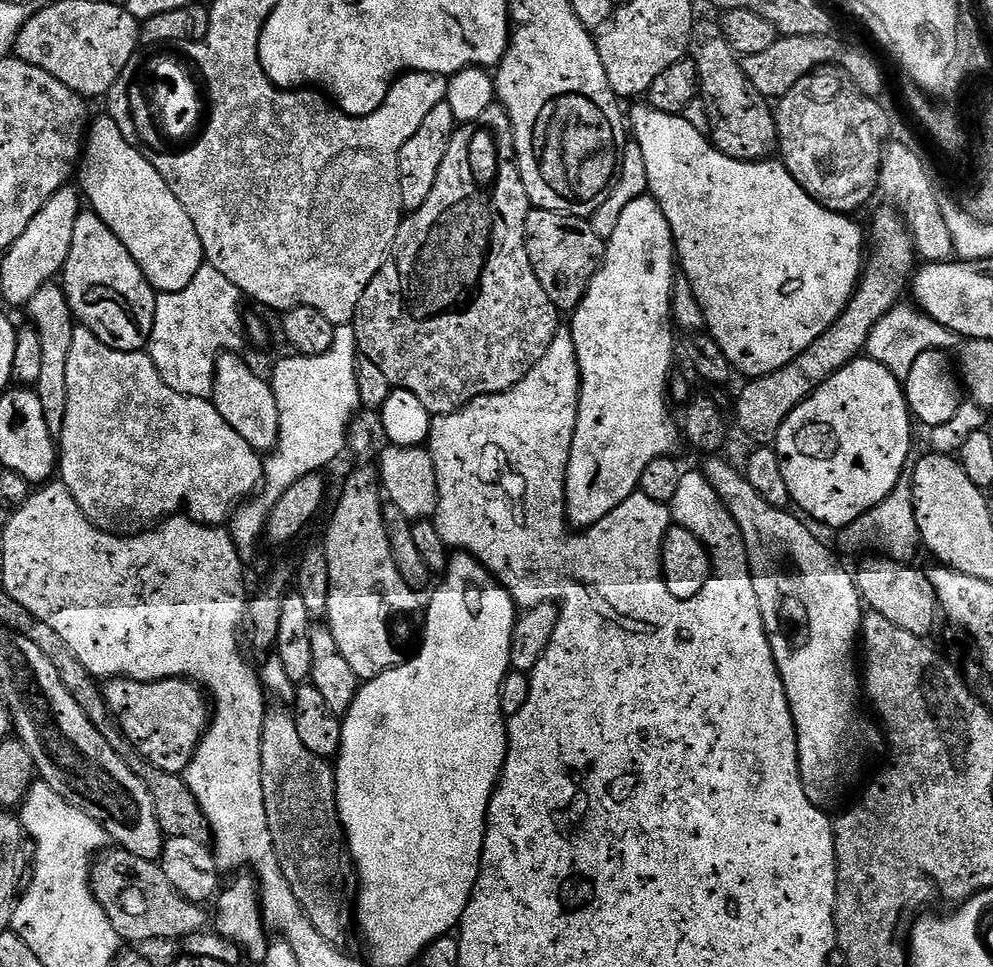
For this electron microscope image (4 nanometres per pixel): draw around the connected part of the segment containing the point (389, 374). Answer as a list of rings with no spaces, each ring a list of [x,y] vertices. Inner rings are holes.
[[[497,102],[490,106],[490,110],[486,110],[486,114],[482,114],[482,118],[478,118],[473,124],[461,124],[453,132],[446,158],[442,158],[442,166],[438,166],[438,178],[434,178],[434,190],[430,190],[430,198],[422,202],[417,212],[405,215],[382,270],[374,274],[370,286],[366,286],[362,294],[362,302],[358,302],[354,327],[359,355],[374,362],[374,366],[378,366],[378,370],[382,370],[386,378],[390,378],[393,389],[410,390],[410,394],[414,394],[414,398],[418,398],[418,402],[422,402],[422,406],[426,406],[426,410],[433,416],[457,412],[474,398],[498,394],[518,386],[518,382],[522,382],[522,378],[526,378],[526,374],[530,374],[530,370],[538,366],[538,362],[542,362],[546,350],[550,350],[550,344],[554,342],[556,331],[562,326],[561,313],[554,302],[546,298],[546,290],[542,290],[542,282],[538,282],[534,266],[530,266],[526,250],[526,218],[529,211],[526,186],[522,186],[522,174],[516,161],[512,119],[509,118],[508,111]]]

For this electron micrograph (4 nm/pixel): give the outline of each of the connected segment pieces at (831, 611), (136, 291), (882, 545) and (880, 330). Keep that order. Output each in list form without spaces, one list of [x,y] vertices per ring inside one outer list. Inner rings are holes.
[[[724,458],[705,459],[708,461],[702,467],[702,473],[740,528],[752,571],[754,594],[758,594],[758,610],[762,610],[770,650],[774,654],[774,662],[790,702],[790,714],[794,718],[800,777],[806,798],[810,798],[814,806],[827,809],[828,804],[839,798],[840,787],[851,782],[852,775],[864,760],[868,743],[876,736],[875,730],[868,728],[863,714],[856,712],[856,703],[862,700],[862,676],[858,671],[857,657],[856,660],[852,657],[852,651],[858,648],[860,625],[864,623],[866,608],[860,599],[853,573],[848,573],[839,564],[840,560],[834,555],[833,549],[828,549],[799,515],[791,516],[791,511],[770,506],[770,502],[763,500],[758,490],[750,486],[739,467],[735,468],[720,459]]]
[[[81,211],[78,222],[74,222],[74,242],[70,242],[70,254],[64,263],[62,287],[73,317],[106,346],[123,352],[147,349],[158,293],[118,235],[96,212]]]
[[[909,475],[900,477],[894,490],[866,514],[859,516],[854,522],[837,531],[835,549],[839,555],[854,556],[863,548],[874,547],[881,557],[887,560],[913,565],[921,551],[923,540],[914,514],[913,482]]]
[[[899,304],[885,314],[874,330],[871,331],[865,348],[865,353],[869,359],[885,366],[902,382],[912,372],[914,362],[924,352],[932,350],[948,352],[951,351],[950,348],[953,348],[953,350],[959,349],[962,344],[962,338],[956,332],[952,332],[940,323],[934,322],[932,318],[917,307],[910,306]]]

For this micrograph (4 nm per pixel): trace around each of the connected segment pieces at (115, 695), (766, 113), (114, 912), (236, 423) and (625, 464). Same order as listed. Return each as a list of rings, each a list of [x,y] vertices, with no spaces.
[[[126,677],[108,678],[104,684],[104,704],[116,719],[125,741],[158,770],[179,776],[188,769],[200,740],[210,723],[210,700],[205,689],[187,679],[134,681]]]
[[[697,19],[692,26],[692,37],[688,47],[688,56],[694,63],[700,75],[700,90],[703,103],[708,114],[707,127],[712,128],[710,139],[716,149],[735,160],[766,160],[777,151],[776,114],[769,97],[758,90],[754,90],[754,82],[746,78],[741,57],[733,52],[726,34],[721,30],[719,23],[714,19]]]
[[[108,850],[93,863],[90,873],[92,895],[100,903],[101,913],[112,923],[112,928],[124,940],[176,940],[183,941],[185,936],[205,931],[210,924],[210,916],[204,913],[204,904],[195,904],[187,900],[174,886],[170,886],[170,878],[161,870],[159,863],[143,860],[123,850]]]
[[[225,352],[216,359],[214,374],[214,390],[210,397],[212,405],[250,442],[250,446],[261,454],[267,454],[278,442],[278,402],[274,398],[274,390],[267,379],[264,380],[243,360],[243,355]]]
[[[646,194],[642,198],[634,198],[634,202],[630,206],[626,206],[626,210],[622,210],[622,218],[618,218],[618,227],[614,229],[612,237],[606,241],[604,263],[594,274],[582,302],[570,316],[570,320],[572,320],[570,331],[580,367],[578,418],[576,419],[576,428],[572,431],[570,458],[568,459],[568,469],[564,475],[564,502],[568,509],[568,523],[573,529],[583,530],[602,522],[602,518],[606,518],[606,514],[610,514],[610,510],[622,506],[622,502],[626,502],[626,498],[630,498],[633,492],[639,489],[642,470],[646,470],[646,466],[650,466],[650,462],[654,462],[654,458],[672,456],[675,453],[676,443],[681,443],[682,432],[678,427],[677,417],[675,420],[671,410],[668,409],[668,404],[670,405],[670,381],[674,376],[672,359],[678,356],[677,333],[674,331],[672,322],[672,291],[676,279],[678,279],[676,243],[672,237],[670,222],[664,220],[662,206],[658,206],[658,202],[650,194]]]

